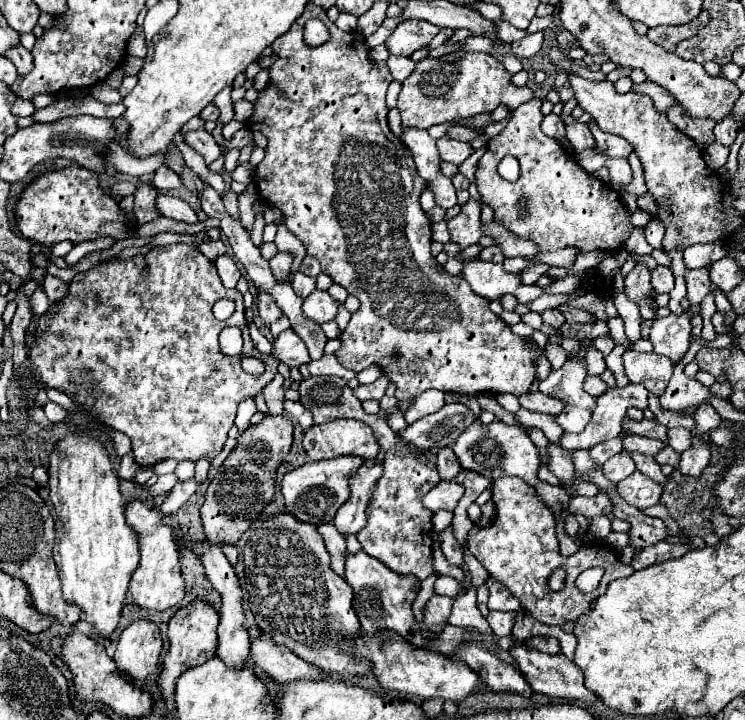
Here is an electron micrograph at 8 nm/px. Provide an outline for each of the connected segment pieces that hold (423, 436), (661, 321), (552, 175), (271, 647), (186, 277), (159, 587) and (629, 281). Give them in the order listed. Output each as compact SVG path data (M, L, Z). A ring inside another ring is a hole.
M446 404L438 412L406 426L402 432L398 432L398 438L404 444L412 444L420 450L438 450L456 442L458 434L474 420L476 416L464 404Z
M670 314L666 318L658 318L650 330L650 342L654 344L654 352L668 356L672 362L678 362L690 346L690 330L692 324L686 314Z
M532 98L532 100L524 102L522 106L518 106L512 112L508 126L488 142L488 150L480 158L478 168L476 168L476 186L478 186L482 200L492 206L494 220L498 224L512 230L520 238L532 240L544 252L554 252L554 250L570 248L570 246L578 248L580 252L590 252L590 250L610 252L610 250L622 248L624 242L628 240L630 232L634 230L634 226L630 222L630 212L622 206L620 196L608 184L590 176L554 138L548 138L546 134L542 134L540 122L544 116L540 112L540 104L542 102L538 98ZM508 154L518 158L518 162L520 162L520 180L514 184L506 182L496 170L498 162ZM520 198L528 200L528 216L526 218L518 218L518 212L516 212L516 202Z
M268 634L250 640L250 658L276 682L292 682L296 678L324 678L324 674L292 654L286 646L276 644Z
M178 244L178 246L156 246L152 248L146 256L138 254L138 256L132 256L130 260L108 260L88 272L78 272L70 282L68 282L68 292L66 296L58 302L58 312L56 314L44 314L44 316L38 316L38 324L36 324L36 330L34 330L34 336L36 336L36 342L32 348L28 348L28 358L30 358L30 364L32 364L32 378L40 384L44 384L44 388L54 388L54 390L60 390L68 396L72 396L78 404L86 406L88 412L92 412L100 422L104 422L106 426L118 430L118 432L124 432L130 440L132 440L132 454L134 454L134 460L138 466L146 468L146 466L154 466L158 464L160 460L166 460L166 458L174 458L174 460L192 460L192 462L198 462L200 458L208 458L212 460L214 456L220 454L226 438L228 438L228 430L232 428L234 424L234 418L236 418L236 408L240 404L242 398L246 396L256 396L260 394L266 384L276 376L276 366L278 362L272 362L270 354L262 354L256 350L254 342L250 340L250 334L248 334L248 326L246 326L246 318L244 318L244 306L242 306L242 294L238 290L226 290L220 282L220 276L216 272L216 266L214 262L210 262L196 246L188 246L188 244ZM220 298L230 298L234 300L236 304L236 310L234 314L226 320L226 322L220 322L214 318L212 314L212 304ZM226 326L238 326L242 330L242 338L244 338L244 348L242 348L242 356L252 356L252 358L258 358L264 362L264 372L260 376L252 376L252 374L246 374L242 370L242 356L224 356L218 348L218 334L222 328Z
M140 500L130 502L126 508L126 522L138 534L138 542L140 542L140 550L142 550L142 562L130 580L130 594L140 608L158 610L158 612L176 606L184 598L184 578L180 574L180 554L174 544L172 528L162 524L160 518L162 518L160 510L146 506Z
M636 264L636 268L626 276L626 296L638 306L650 306L652 300L646 298L650 290L650 270L644 264Z

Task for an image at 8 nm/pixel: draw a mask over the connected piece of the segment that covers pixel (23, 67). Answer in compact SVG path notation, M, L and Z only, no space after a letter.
M20 44L12 46L4 56L16 66L20 76L24 76L24 74L28 74L28 70L32 70L32 54L24 46L20 46Z

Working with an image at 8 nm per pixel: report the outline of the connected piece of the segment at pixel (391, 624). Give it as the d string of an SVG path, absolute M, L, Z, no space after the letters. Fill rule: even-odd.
M346 552L346 576L344 580L352 586L354 590L354 598L352 598L352 608L360 620L362 630L378 630L378 628L388 628L392 632L396 632L398 636L402 636L406 641L417 647L425 647L428 639L425 639L418 626L416 620L412 616L412 602L418 594L420 582L412 576L402 576L396 574L392 570L388 570L380 560L368 556L366 552L356 552L350 554Z

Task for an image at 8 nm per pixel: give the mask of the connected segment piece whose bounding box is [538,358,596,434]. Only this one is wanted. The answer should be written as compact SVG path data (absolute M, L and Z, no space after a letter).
M570 358L560 370L550 372L550 376L540 382L538 390L542 394L558 398L566 404L564 410L554 416L556 424L560 424L564 432L574 432L574 434L582 432L596 408L596 398L592 398L582 390L586 376L588 374L584 360Z

